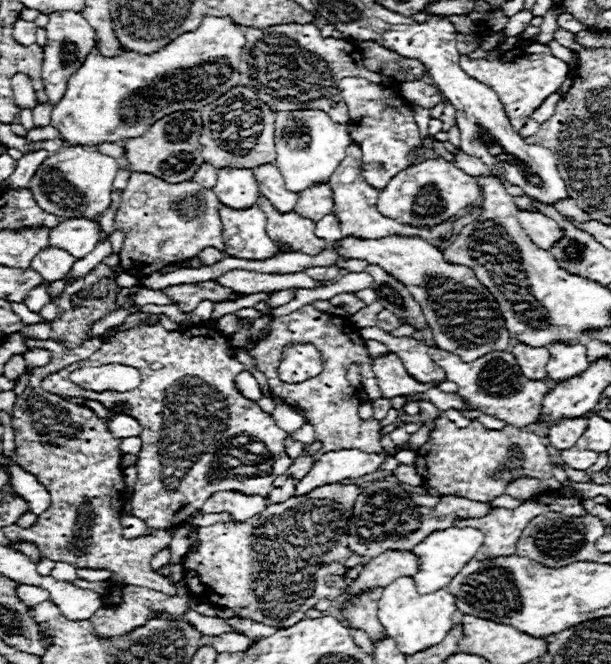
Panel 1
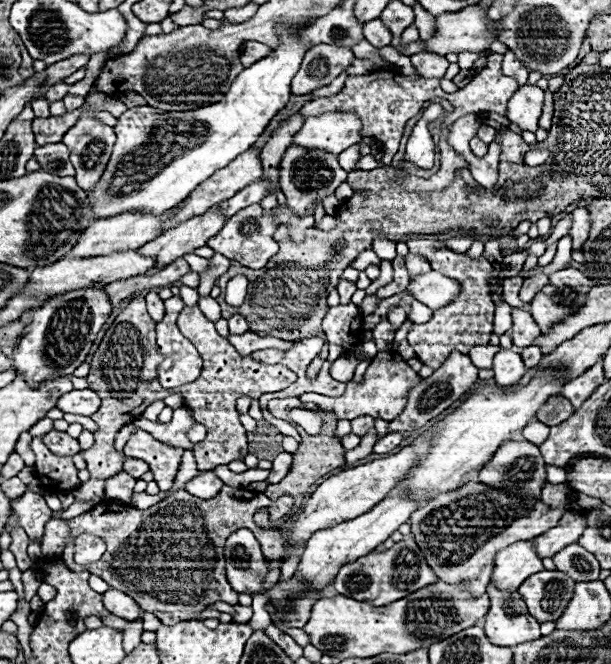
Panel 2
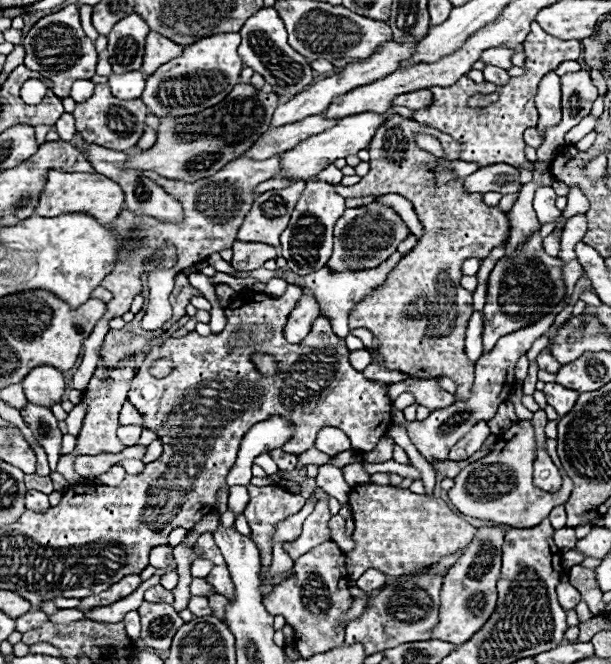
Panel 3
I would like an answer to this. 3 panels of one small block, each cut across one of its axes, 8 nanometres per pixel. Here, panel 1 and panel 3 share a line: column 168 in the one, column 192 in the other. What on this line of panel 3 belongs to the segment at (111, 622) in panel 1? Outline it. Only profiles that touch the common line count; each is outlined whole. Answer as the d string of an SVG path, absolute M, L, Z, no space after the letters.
M190 596L188 610L190 610L194 616L208 616L208 614L212 614L212 610L210 610L210 606L208 606L208 598L204 598L204 596Z

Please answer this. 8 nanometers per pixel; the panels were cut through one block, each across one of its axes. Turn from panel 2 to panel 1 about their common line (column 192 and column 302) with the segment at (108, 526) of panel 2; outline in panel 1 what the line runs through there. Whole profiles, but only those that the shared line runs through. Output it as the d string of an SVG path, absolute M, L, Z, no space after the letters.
M330 484L330 486L320 486L316 490L312 490L310 494L306 496L292 496L290 500L286 502L280 502L280 504L272 504L268 506L262 514L256 514L254 518L250 520L244 520L244 522L236 522L236 520L230 520L230 522L216 522L212 526L202 526L198 528L198 540L202 542L198 548L190 546L190 550L186 552L184 560L182 560L182 566L184 566L184 584L190 592L190 596L194 600L204 600L208 604L214 604L214 606L224 606L224 608L230 608L234 610L238 616L242 618L250 618L254 622L260 622L260 624L268 624L268 626L276 626L276 628L286 628L286 626L294 626L294 622L300 622L306 614L306 610L310 610L320 598L328 598L328 600L334 600L338 598L340 594L346 592L346 582L344 582L344 560L352 554L348 544L346 544L346 522L350 518L350 512L352 512L352 504L356 500L356 496L360 494L360 488L356 484Z

